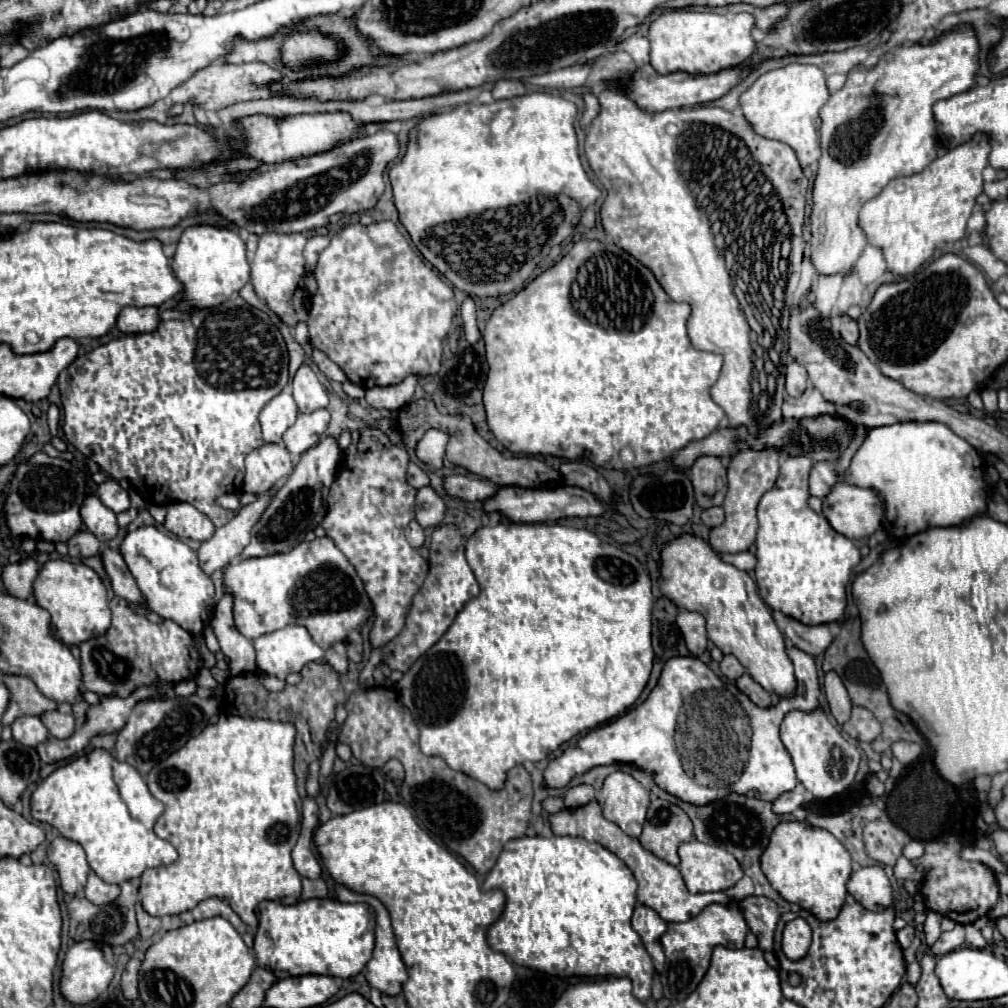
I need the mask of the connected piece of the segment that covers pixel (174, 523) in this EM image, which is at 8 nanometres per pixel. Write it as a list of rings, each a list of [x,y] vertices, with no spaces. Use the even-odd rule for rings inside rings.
[[[173,502],[167,512],[165,528],[181,540],[209,540],[215,532],[213,522],[189,502]]]

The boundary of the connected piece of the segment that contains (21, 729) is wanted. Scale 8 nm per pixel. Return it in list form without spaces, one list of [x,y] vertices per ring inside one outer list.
[[[19,716],[11,724],[11,728],[13,728],[13,738],[21,740],[21,744],[25,744],[25,746],[37,746],[37,744],[45,742],[49,736],[49,732],[43,726],[39,716]]]

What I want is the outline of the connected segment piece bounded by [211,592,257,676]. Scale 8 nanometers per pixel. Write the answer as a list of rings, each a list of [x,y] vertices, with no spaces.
[[[225,592],[215,606],[211,626],[219,640],[221,652],[229,658],[229,670],[237,674],[255,674],[255,648],[249,638],[245,638],[233,622],[233,596]]]

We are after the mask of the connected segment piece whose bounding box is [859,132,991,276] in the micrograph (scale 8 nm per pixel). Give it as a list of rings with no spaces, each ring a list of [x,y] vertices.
[[[979,132],[969,142],[933,160],[921,174],[891,180],[877,200],[869,200],[861,208],[859,226],[867,242],[881,248],[891,274],[911,276],[933,256],[939,244],[965,238],[975,198],[983,192],[981,172],[987,166],[989,152],[989,138]]]

